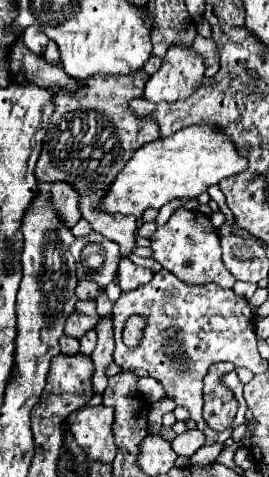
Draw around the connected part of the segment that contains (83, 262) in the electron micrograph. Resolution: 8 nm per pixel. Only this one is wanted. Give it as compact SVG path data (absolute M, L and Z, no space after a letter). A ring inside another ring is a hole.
M92 232L84 238L76 238L70 252L76 258L76 274L80 280L92 280L100 288L106 288L116 278L120 252L116 242L104 238L102 234ZM90 244L96 244L98 250L90 250Z

